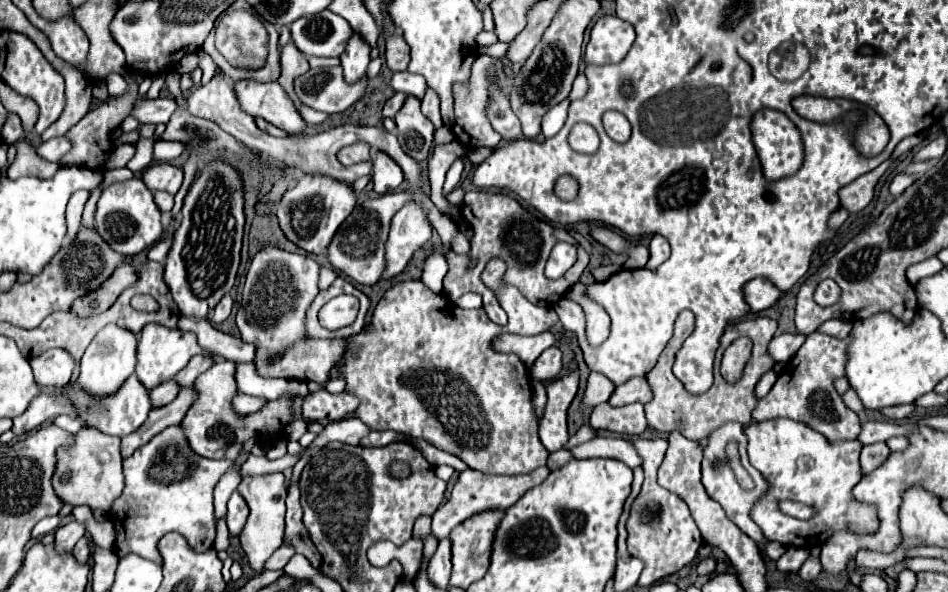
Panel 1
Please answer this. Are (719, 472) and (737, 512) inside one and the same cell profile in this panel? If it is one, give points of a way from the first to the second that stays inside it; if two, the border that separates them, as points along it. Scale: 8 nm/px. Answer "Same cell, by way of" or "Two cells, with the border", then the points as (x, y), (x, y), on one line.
Same cell, by way of (726, 492)

